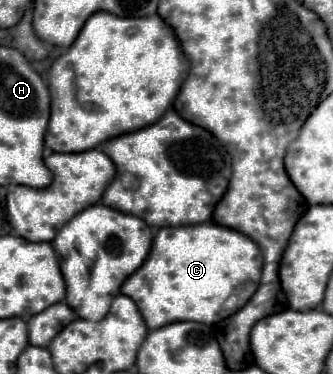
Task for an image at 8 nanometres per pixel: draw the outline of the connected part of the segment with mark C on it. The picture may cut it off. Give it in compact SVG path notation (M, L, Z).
M204 222L194 226L160 228L146 262L122 284L122 294L130 296L136 302L150 330L182 320L216 324L238 312L252 298L260 284L260 276L262 276L262 252L250 238L246 238L246 234L218 226L216 222Z

